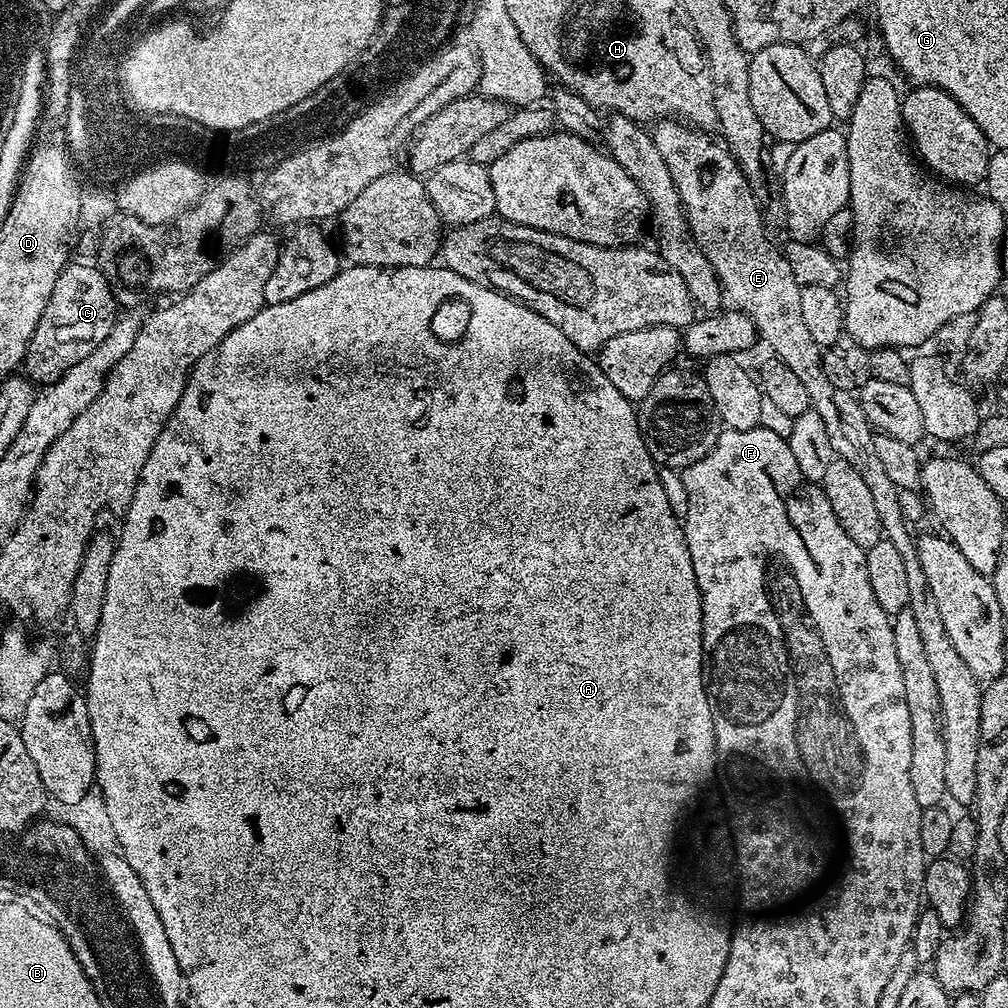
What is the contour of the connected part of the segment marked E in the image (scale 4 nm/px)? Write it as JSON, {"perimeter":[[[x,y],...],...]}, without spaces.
{"perimeter":[[[676,118],[657,120],[651,125],[650,131],[654,138],[654,146],[658,146],[658,154],[662,154],[662,162],[670,170],[670,178],[674,178],[674,186],[680,195],[680,201],[684,204],[684,215],[688,217],[688,230],[690,238],[702,250],[706,262],[714,266],[714,274],[720,280],[722,296],[728,300],[735,311],[746,314],[750,322],[754,322],[756,335],[761,341],[768,343],[768,348],[775,359],[786,362],[790,370],[798,377],[808,395],[811,411],[822,418],[826,425],[826,434],[830,434],[830,446],[833,453],[839,459],[850,462],[858,474],[866,482],[870,489],[870,495],[874,498],[874,506],[878,509],[878,522],[882,522],[884,539],[894,542],[902,562],[906,562],[906,583],[910,590],[907,612],[914,614],[918,634],[922,637],[922,647],[926,653],[926,659],[930,662],[930,670],[934,673],[934,682],[938,685],[938,698],[942,698],[942,720],[944,722],[944,737],[946,738],[946,790],[951,799],[956,799],[960,804],[971,805],[976,799],[976,775],[978,774],[978,746],[980,745],[980,723],[982,722],[982,691],[981,681],[970,674],[970,666],[962,662],[958,650],[954,650],[954,642],[950,642],[950,634],[946,634],[946,625],[942,623],[942,613],[938,610],[938,602],[934,594],[930,594],[930,582],[926,573],[922,570],[922,562],[918,562],[918,540],[908,529],[904,521],[904,508],[900,505],[901,493],[890,482],[886,470],[882,470],[882,462],[878,462],[874,455],[874,429],[862,410],[859,399],[852,392],[838,390],[830,382],[826,382],[826,374],[822,374],[822,349],[818,342],[806,331],[802,323],[802,309],[800,304],[801,283],[793,265],[772,245],[768,232],[764,229],[764,220],[760,217],[760,204],[752,193],[753,185],[744,176],[744,171],[736,165],[736,160],[727,147],[719,139],[711,140],[707,131],[693,126],[687,122],[681,122]]]}

